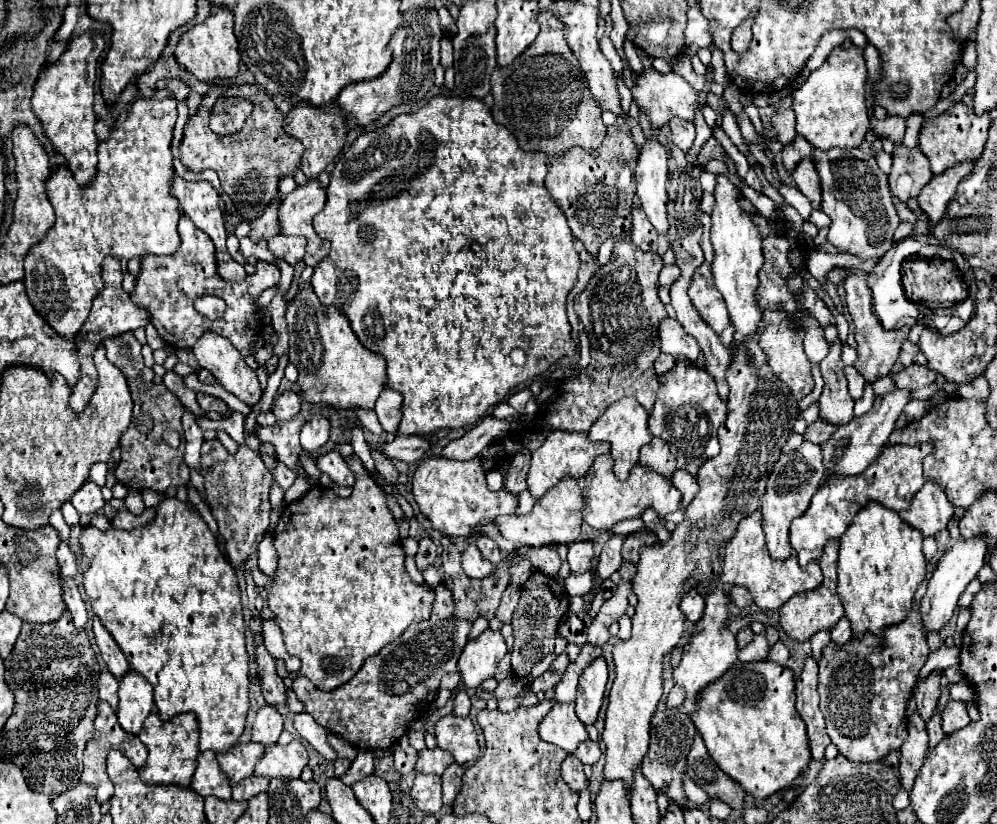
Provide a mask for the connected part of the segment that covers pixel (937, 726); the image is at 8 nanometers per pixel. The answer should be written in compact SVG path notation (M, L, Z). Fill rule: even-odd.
M940 710L934 712L932 720L926 724L926 730L928 730L928 736L930 736L930 740L928 740L928 752L930 752L946 736L944 730L942 730L942 724L940 724Z

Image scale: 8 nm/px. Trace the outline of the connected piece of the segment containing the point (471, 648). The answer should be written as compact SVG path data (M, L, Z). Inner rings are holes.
M486 630L476 640L470 640L458 660L458 670L466 690L476 690L484 680L494 676L498 662L506 654L506 642L500 632Z

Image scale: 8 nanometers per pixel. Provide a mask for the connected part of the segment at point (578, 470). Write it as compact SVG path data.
M550 432L546 442L536 452L532 452L532 466L530 466L530 472L528 472L528 490L530 490L532 498L538 500L540 496L544 496L544 492L548 492L562 478L574 478L574 480L586 478L594 460L600 454L608 454L608 452L610 452L610 446L606 442L594 444L594 442L588 440L586 434L580 434L580 432Z

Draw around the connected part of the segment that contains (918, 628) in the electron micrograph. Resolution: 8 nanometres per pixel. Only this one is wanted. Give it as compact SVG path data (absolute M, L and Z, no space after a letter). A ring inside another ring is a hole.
M914 606L908 614L908 618L884 632L884 638L876 638L874 634L864 634L862 638L854 638L840 650L836 650L836 644L830 644L824 650L820 666L820 710L826 718L826 732L832 740L832 744L838 748L842 756L846 756L852 762L874 762L884 756L888 756L892 750L900 750L904 744L908 732L908 720L906 720L906 702L912 698L916 676L920 668L924 666L928 658L928 644L920 622L918 606Z

